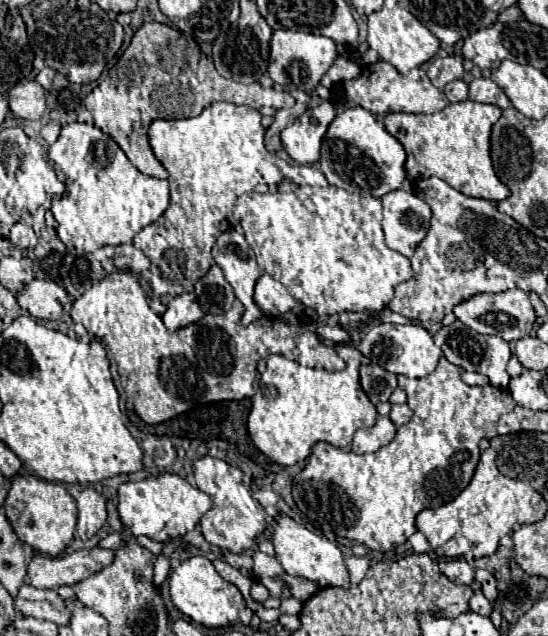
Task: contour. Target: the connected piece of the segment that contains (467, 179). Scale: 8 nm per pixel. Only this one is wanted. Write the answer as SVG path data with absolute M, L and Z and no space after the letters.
M476 101L450 103L432 115L388 113L384 117L386 131L394 135L406 149L406 173L412 179L440 177L466 197L502 201L510 189L496 177L490 159L490 129L500 119L502 109Z

